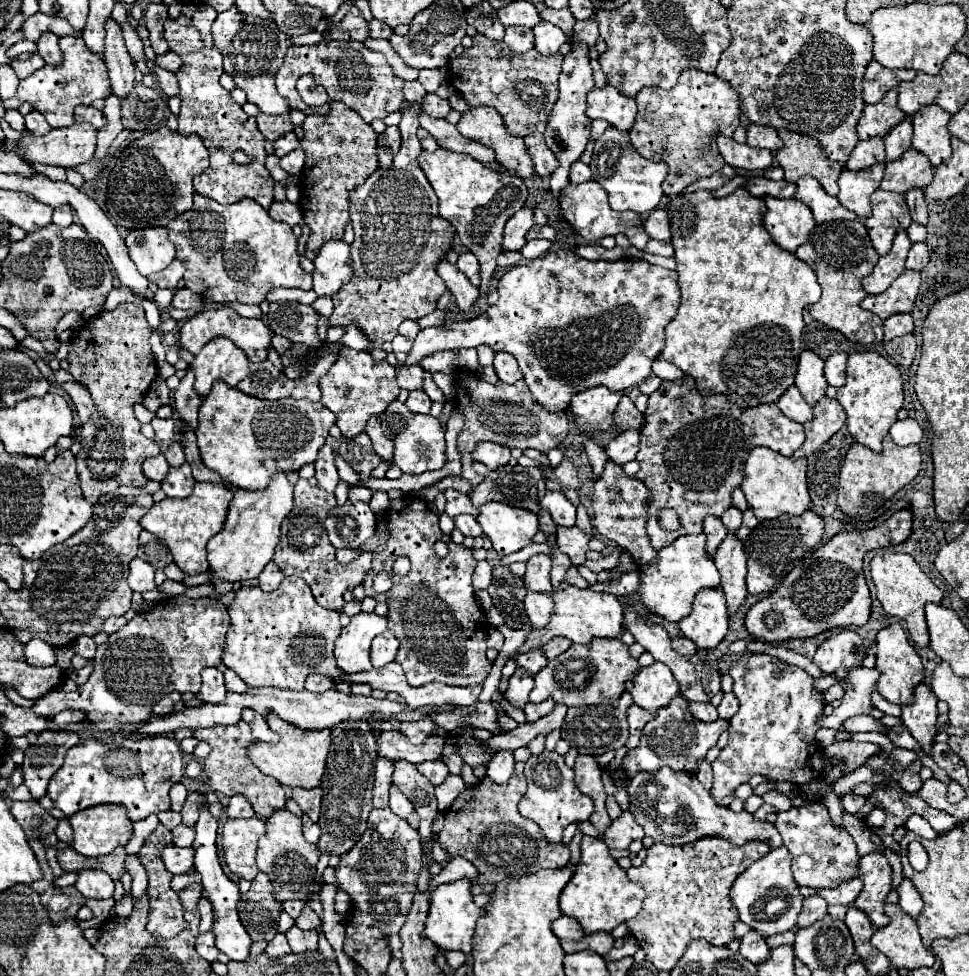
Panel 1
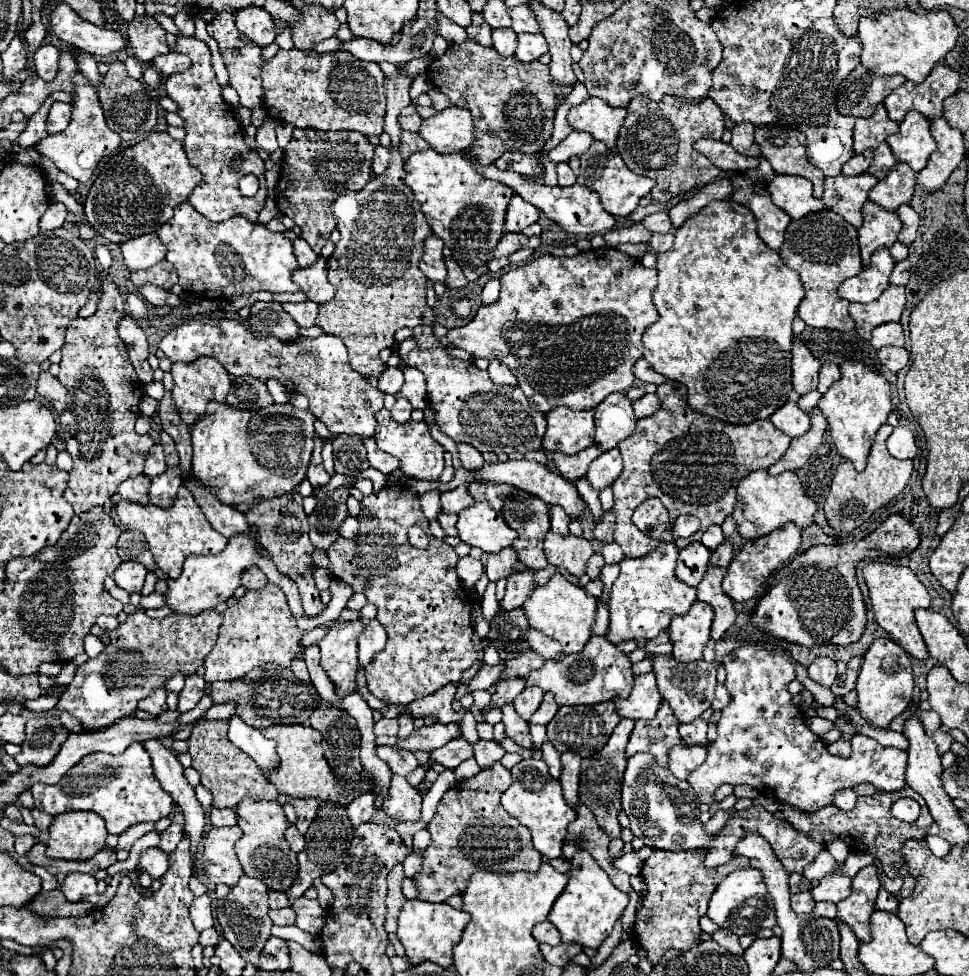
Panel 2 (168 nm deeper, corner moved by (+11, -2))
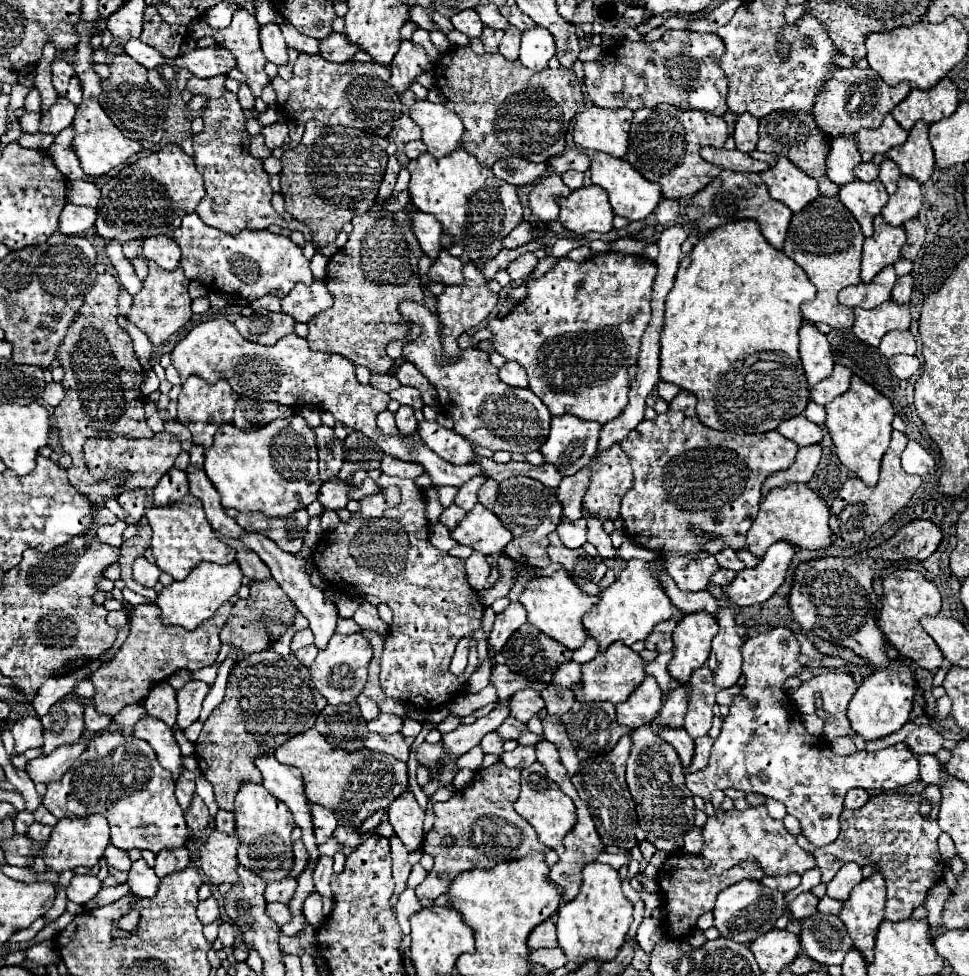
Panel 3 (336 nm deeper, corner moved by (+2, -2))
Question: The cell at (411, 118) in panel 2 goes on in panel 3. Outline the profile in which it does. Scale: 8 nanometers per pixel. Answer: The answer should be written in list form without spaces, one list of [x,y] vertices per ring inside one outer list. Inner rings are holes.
[[[404,113],[400,119],[396,119],[394,123],[394,129],[390,133],[390,141],[398,141],[398,143],[408,143],[408,141],[414,141],[414,139],[420,139],[422,137],[422,131],[418,131],[418,125],[410,119],[408,113]]]

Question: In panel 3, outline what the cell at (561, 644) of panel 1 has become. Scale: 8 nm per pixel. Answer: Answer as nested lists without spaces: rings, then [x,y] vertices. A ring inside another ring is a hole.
[[[496,665],[490,677],[490,683],[498,689],[498,699],[510,699],[510,695],[514,695],[514,691],[532,687],[536,691],[542,691],[546,687],[546,683],[538,683],[538,681],[530,681],[524,675],[518,675],[514,671],[510,671],[506,665]]]

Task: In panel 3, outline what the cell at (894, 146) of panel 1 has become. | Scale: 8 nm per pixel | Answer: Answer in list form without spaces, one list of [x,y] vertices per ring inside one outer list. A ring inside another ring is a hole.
[[[884,159],[882,165],[880,165],[880,181],[884,183],[886,191],[892,195],[896,191],[896,181],[900,177],[900,171],[898,171],[898,165],[892,161],[892,159]]]

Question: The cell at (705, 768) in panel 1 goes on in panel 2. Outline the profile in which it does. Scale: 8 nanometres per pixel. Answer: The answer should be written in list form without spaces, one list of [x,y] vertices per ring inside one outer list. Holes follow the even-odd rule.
[[[687,745],[671,747],[669,771],[677,779],[687,779],[689,771],[693,771],[693,767],[699,767],[705,761],[705,751],[707,751],[705,747],[687,747]]]

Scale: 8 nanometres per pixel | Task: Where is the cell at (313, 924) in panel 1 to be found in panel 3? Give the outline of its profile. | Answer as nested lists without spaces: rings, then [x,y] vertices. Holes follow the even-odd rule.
[[[268,903],[266,905],[266,913],[270,915],[270,919],[274,919],[278,925],[284,925],[290,921],[290,909],[282,903]]]

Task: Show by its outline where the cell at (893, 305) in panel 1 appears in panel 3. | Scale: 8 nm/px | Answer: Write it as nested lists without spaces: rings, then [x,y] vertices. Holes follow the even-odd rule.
[[[888,299],[886,303],[874,309],[854,309],[856,321],[852,331],[864,343],[878,347],[882,335],[894,329],[908,329],[910,327],[910,303],[894,303]]]

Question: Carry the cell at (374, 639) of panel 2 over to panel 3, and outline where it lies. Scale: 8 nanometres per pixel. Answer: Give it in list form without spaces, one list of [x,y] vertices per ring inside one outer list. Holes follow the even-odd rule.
[[[362,601],[360,603],[360,607],[356,609],[356,613],[354,613],[354,617],[352,617],[362,629],[368,629],[368,631],[374,631],[376,635],[380,635],[380,637],[384,637],[384,635],[388,635],[388,625],[378,617],[378,611],[376,611],[376,607],[374,605],[370,605],[370,603],[366,603],[366,601]]]

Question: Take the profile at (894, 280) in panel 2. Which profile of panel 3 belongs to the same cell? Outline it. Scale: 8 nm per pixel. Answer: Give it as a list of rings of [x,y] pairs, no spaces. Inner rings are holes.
[[[912,275],[898,277],[898,281],[892,289],[892,299],[896,303],[906,303],[906,301],[910,301],[910,295],[912,295]]]

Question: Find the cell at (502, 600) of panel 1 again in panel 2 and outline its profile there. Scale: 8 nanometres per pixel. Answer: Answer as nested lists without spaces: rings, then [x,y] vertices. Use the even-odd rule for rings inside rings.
[[[521,609],[511,611],[509,615],[505,615],[505,611],[499,611],[493,617],[489,639],[491,645],[499,651],[499,655],[505,661],[509,661],[509,659],[517,659],[525,651],[531,651],[527,643],[527,631],[529,631],[529,623]]]

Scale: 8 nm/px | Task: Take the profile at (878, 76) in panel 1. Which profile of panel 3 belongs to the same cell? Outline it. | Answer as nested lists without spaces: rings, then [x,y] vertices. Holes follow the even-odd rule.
[[[850,67],[850,69],[836,69],[834,75],[826,81],[826,87],[818,93],[816,97],[816,105],[814,105],[814,119],[818,123],[818,127],[826,133],[826,135],[848,135],[848,133],[856,133],[858,129],[866,127],[866,129],[876,129],[882,125],[884,117],[910,93],[910,83],[898,83],[898,87],[890,87],[882,81],[882,77],[874,71],[874,69],[858,69],[858,67]]]

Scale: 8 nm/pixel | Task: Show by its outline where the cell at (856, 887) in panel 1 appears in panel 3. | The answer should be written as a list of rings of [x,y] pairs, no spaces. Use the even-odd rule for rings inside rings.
[[[850,861],[846,865],[842,865],[842,869],[836,873],[836,877],[828,883],[828,897],[832,899],[840,899],[846,901],[850,891],[862,881],[862,869],[858,867],[858,863]]]

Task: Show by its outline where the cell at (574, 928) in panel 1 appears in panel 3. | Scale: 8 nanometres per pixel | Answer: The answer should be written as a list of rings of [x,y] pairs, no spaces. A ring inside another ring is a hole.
[[[548,919],[544,923],[540,923],[528,937],[528,947],[530,949],[540,949],[540,947],[556,947],[558,939],[556,939],[556,925]]]

